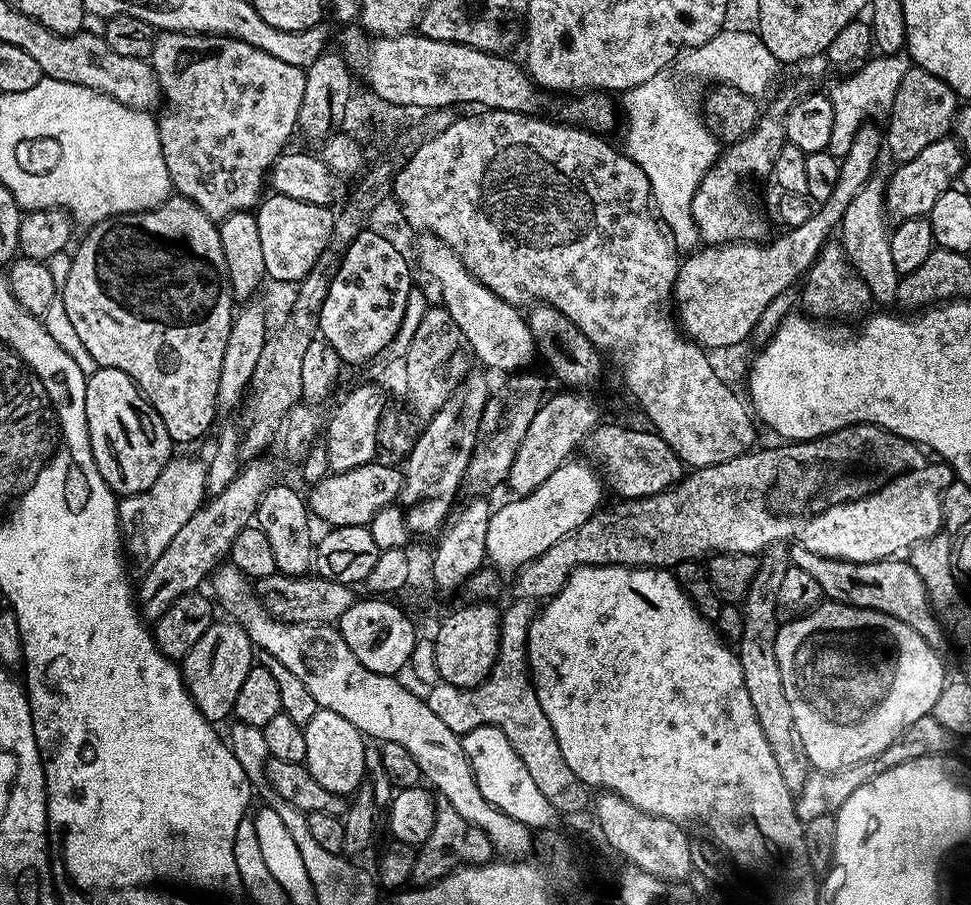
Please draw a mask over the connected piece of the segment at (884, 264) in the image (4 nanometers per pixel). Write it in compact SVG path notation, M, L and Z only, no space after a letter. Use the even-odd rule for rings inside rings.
M871 178L854 194L854 202L846 206L846 214L842 214L842 222L838 229L838 242L844 248L846 258L856 267L856 272L866 282L873 301L878 305L896 304L898 282L901 272L894 266L894 258L890 255L890 220L886 215L886 201L883 179Z

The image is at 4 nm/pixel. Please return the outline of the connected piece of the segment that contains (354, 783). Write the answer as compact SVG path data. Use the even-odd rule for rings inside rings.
M317 707L314 718L303 724L306 734L306 758L304 763L308 765L310 774L326 790L330 790L336 796L351 797L361 784L365 783L364 750L366 737L358 731L342 714L334 714L334 710L326 710Z

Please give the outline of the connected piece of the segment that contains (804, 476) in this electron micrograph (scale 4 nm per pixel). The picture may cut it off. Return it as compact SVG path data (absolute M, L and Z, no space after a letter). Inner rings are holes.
M852 424L849 428L839 428L836 432L826 434L819 440L780 442L777 445L777 448L762 449L763 447L761 447L759 450L753 450L738 458L730 458L730 462L722 462L714 466L689 471L680 483L675 484L673 488L667 488L662 494L654 494L637 500L620 500L616 502L613 508L601 507L586 522L582 522L582 526L578 526L578 530L566 534L558 542L554 542L554 546L550 546L550 550L546 550L538 558L534 558L528 564L521 566L515 573L516 585L513 586L511 595L518 600L547 602L558 595L562 586L570 578L570 574L574 574L574 570L578 570L582 566L621 564L627 568L671 569L684 560L704 558L709 554L722 552L741 552L747 556L760 554L773 546L783 545L785 543L783 540L793 540L791 542L793 545L831 560L849 560L850 562L865 564L866 562L895 557L897 554L911 549L913 544L922 542L941 531L940 495L946 490L946 486L952 483L954 473L947 464L929 458L925 449L921 448L919 444L913 444L906 438L895 436L894 433L886 431L885 428L879 428L877 424Z

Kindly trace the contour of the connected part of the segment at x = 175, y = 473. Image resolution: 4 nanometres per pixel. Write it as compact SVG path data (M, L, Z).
M179 456L169 460L162 474L154 478L154 486L119 501L122 547L127 559L136 560L140 570L154 566L158 557L166 554L166 546L170 546L174 534L178 534L178 530L182 530L182 526L186 526L186 522L190 522L192 515L205 503L207 463L192 456Z

